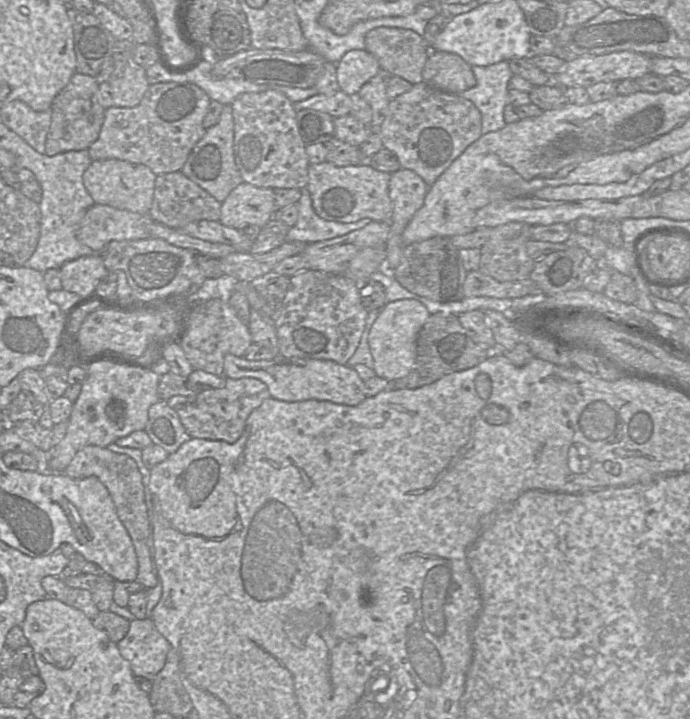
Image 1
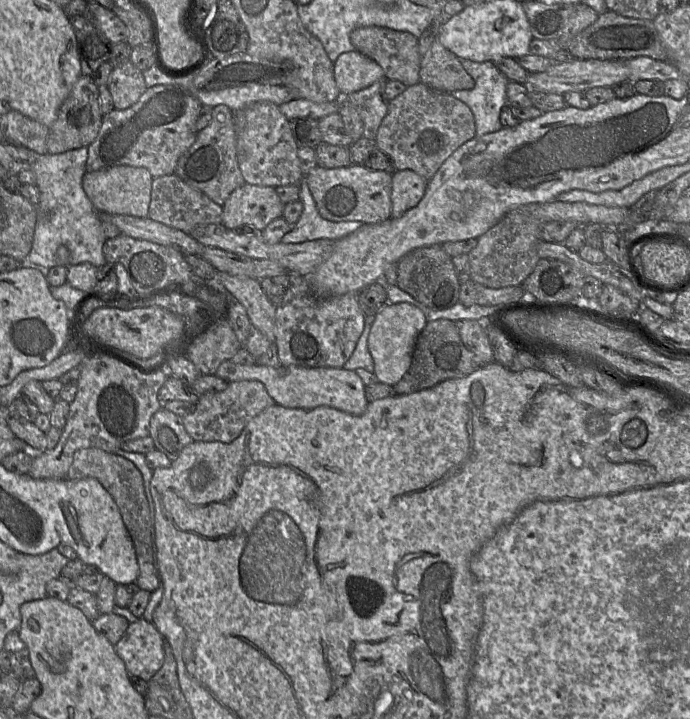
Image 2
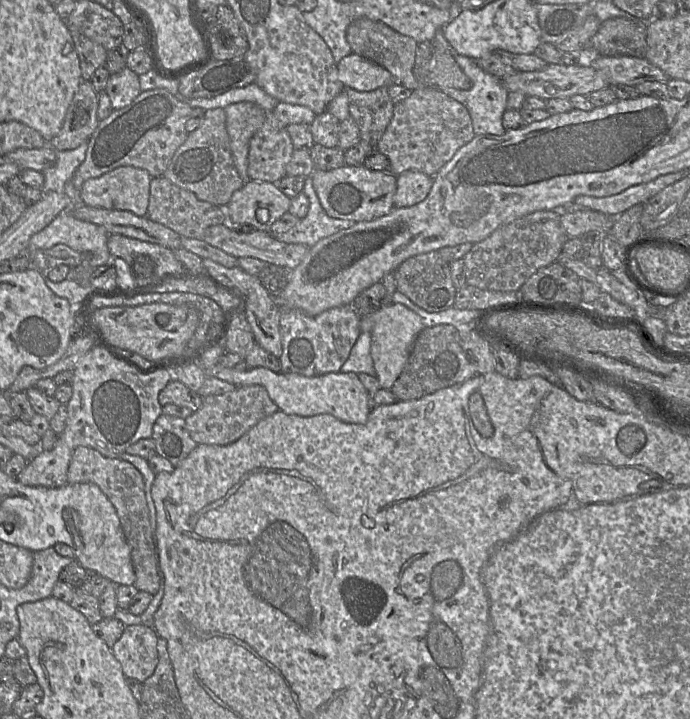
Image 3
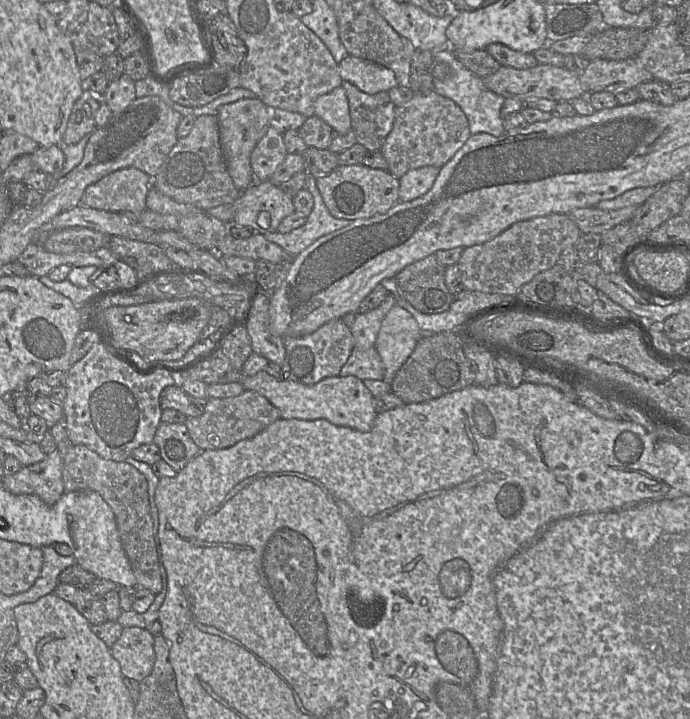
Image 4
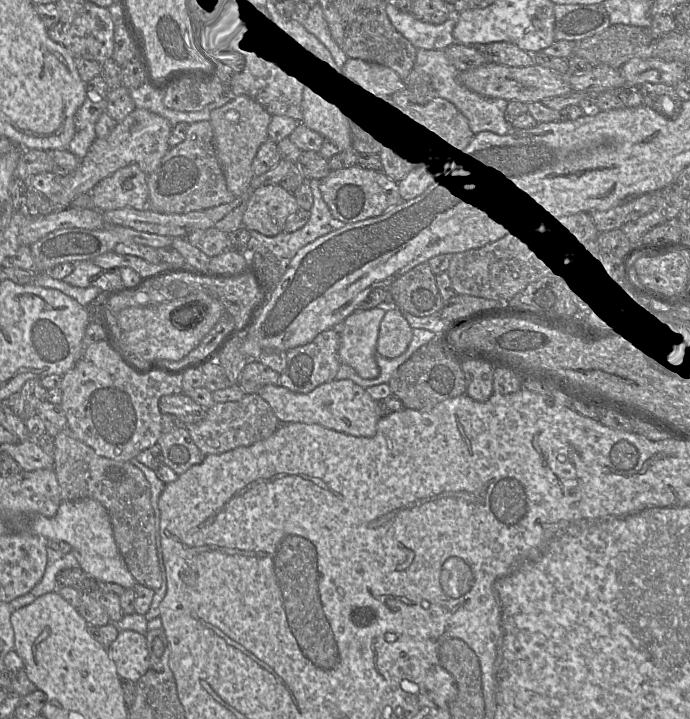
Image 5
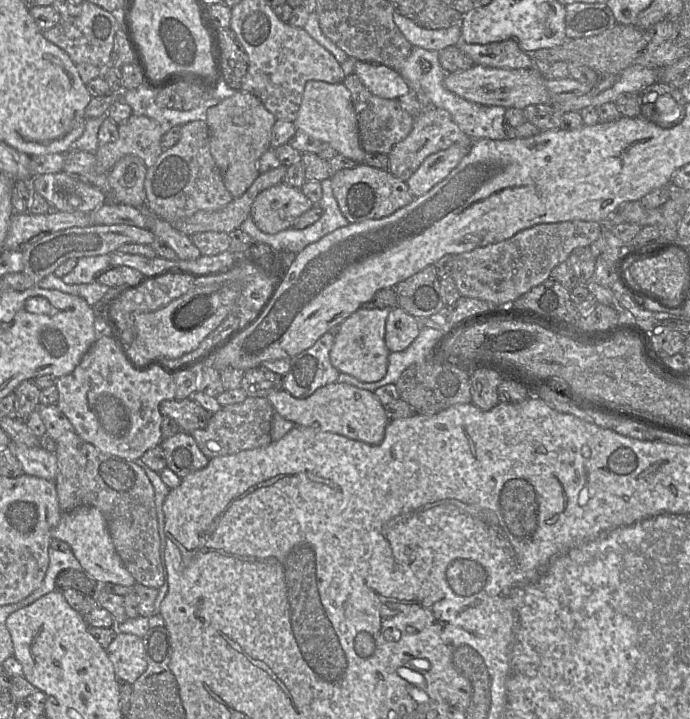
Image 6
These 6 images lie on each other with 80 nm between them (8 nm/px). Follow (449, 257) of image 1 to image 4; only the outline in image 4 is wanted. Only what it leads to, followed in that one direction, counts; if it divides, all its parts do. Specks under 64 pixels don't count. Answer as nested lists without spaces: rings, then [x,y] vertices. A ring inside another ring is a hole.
[[[435,254],[411,263],[394,276],[397,294],[424,314],[447,311],[453,295],[445,284],[445,270]]]

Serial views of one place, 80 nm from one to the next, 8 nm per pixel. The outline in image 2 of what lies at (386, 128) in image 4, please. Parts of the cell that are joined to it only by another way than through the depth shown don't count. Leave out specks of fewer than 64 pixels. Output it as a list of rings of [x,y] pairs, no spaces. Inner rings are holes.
[[[383,77],[367,88],[348,94],[346,96],[342,96],[346,97],[346,100],[356,108],[364,125],[363,137],[370,140],[376,139],[378,129],[388,112],[389,101],[385,95],[387,82],[388,79],[386,77]]]

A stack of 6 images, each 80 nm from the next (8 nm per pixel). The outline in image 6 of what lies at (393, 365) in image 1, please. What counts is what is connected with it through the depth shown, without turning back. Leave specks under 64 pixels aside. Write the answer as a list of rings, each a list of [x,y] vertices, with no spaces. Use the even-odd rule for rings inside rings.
[[[397,306],[390,310],[386,320],[385,344],[390,352],[401,352],[412,344],[419,331],[415,317]]]

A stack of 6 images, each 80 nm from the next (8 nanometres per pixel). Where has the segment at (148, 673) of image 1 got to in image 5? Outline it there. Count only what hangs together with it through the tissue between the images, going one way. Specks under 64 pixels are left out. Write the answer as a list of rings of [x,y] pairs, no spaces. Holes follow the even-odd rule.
[[[120,631],[107,651],[121,679],[137,682],[150,667],[146,635],[138,632]]]

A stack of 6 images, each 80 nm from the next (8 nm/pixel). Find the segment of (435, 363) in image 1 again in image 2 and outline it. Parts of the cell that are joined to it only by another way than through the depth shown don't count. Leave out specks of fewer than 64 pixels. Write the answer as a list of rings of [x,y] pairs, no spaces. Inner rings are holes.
[[[447,319],[427,322],[415,341],[412,361],[404,376],[393,385],[396,395],[408,395],[475,372],[479,363],[463,344],[456,323]]]

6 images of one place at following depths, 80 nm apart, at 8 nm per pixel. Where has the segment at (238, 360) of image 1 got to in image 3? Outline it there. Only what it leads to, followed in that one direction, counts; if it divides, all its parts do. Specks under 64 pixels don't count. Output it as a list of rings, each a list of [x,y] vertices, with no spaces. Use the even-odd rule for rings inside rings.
[[[219,362],[209,369],[204,369],[206,377],[214,377],[238,386],[260,385],[268,392],[279,410],[286,414],[304,417],[318,414],[331,414],[337,419],[350,424],[364,424],[371,412],[369,392],[356,373],[333,372],[320,376],[307,377],[295,373],[275,373],[268,368],[256,367],[239,371],[227,368]]]

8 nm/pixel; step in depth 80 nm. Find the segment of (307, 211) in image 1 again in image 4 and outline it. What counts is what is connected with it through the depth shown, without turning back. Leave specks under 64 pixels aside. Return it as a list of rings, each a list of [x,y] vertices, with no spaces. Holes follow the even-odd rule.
[[[308,174],[305,188],[312,194],[313,209],[306,222],[288,233],[266,233],[264,237],[284,249],[292,258],[299,255],[317,239],[348,226],[352,221],[331,215],[317,188],[316,177]]]

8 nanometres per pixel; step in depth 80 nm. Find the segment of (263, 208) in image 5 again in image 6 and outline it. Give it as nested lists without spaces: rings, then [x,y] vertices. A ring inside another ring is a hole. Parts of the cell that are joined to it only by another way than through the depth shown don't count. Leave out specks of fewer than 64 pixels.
[[[281,182],[258,194],[251,206],[250,217],[260,231],[276,234],[291,228],[314,205],[301,189]]]

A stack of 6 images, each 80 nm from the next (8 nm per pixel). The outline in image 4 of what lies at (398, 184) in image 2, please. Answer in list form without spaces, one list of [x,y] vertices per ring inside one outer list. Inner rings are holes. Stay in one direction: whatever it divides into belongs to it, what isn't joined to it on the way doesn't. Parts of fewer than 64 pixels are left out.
[[[424,166],[409,170],[399,179],[399,202],[408,202],[425,195],[433,186],[440,168]]]

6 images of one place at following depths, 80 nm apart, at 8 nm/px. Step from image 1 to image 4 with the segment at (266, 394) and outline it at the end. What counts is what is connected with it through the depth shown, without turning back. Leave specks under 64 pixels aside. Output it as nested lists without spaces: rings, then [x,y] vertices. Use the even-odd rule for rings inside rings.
[[[244,390],[234,397],[208,398],[203,414],[187,417],[185,425],[193,442],[201,450],[216,450],[229,448],[239,441],[254,437],[279,418],[279,410],[264,396],[252,390]]]

